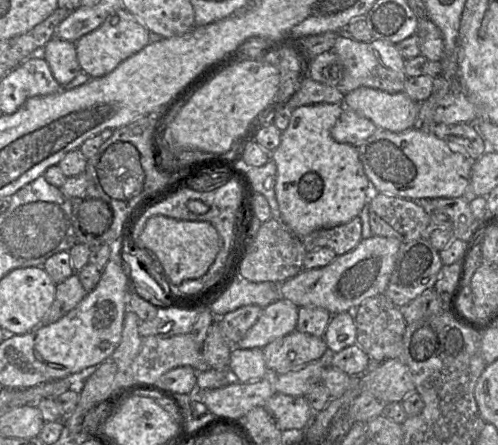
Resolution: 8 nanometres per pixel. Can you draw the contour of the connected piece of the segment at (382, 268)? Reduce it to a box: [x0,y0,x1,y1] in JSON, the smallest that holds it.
[281,235,401,315]

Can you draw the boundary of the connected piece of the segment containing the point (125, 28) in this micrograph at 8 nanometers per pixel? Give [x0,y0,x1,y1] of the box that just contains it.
[75,8,150,78]

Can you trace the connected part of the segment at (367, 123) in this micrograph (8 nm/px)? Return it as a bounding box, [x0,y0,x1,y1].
[331,107,378,146]

